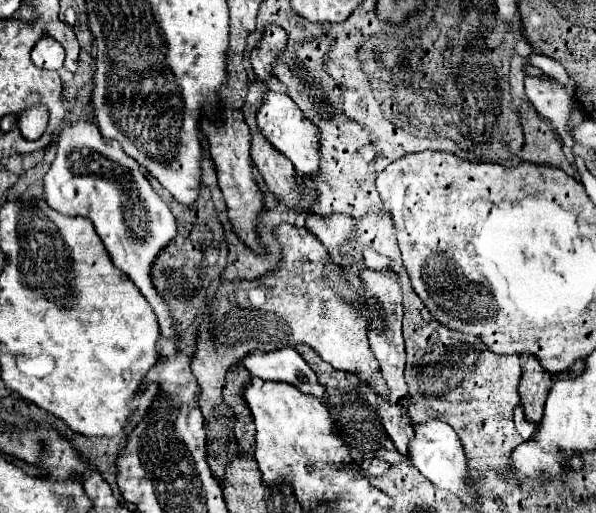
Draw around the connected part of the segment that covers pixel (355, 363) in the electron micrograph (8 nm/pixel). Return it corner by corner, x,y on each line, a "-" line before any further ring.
279,224
275,236
283,248
283,266
259,280
221,284
209,316
199,330
197,354
191,370
201,386
201,410
207,428
207,462
213,476
223,482
229,460
239,454
235,436
233,410
223,400
223,386
227,370
241,360
249,350
277,350
283,346
307,344
335,370
359,376
379,398
389,398
389,388
379,372
373,350
369,348
369,328
383,328
379,302
367,296
363,280
351,268
335,264
319,242
319,238
305,226

